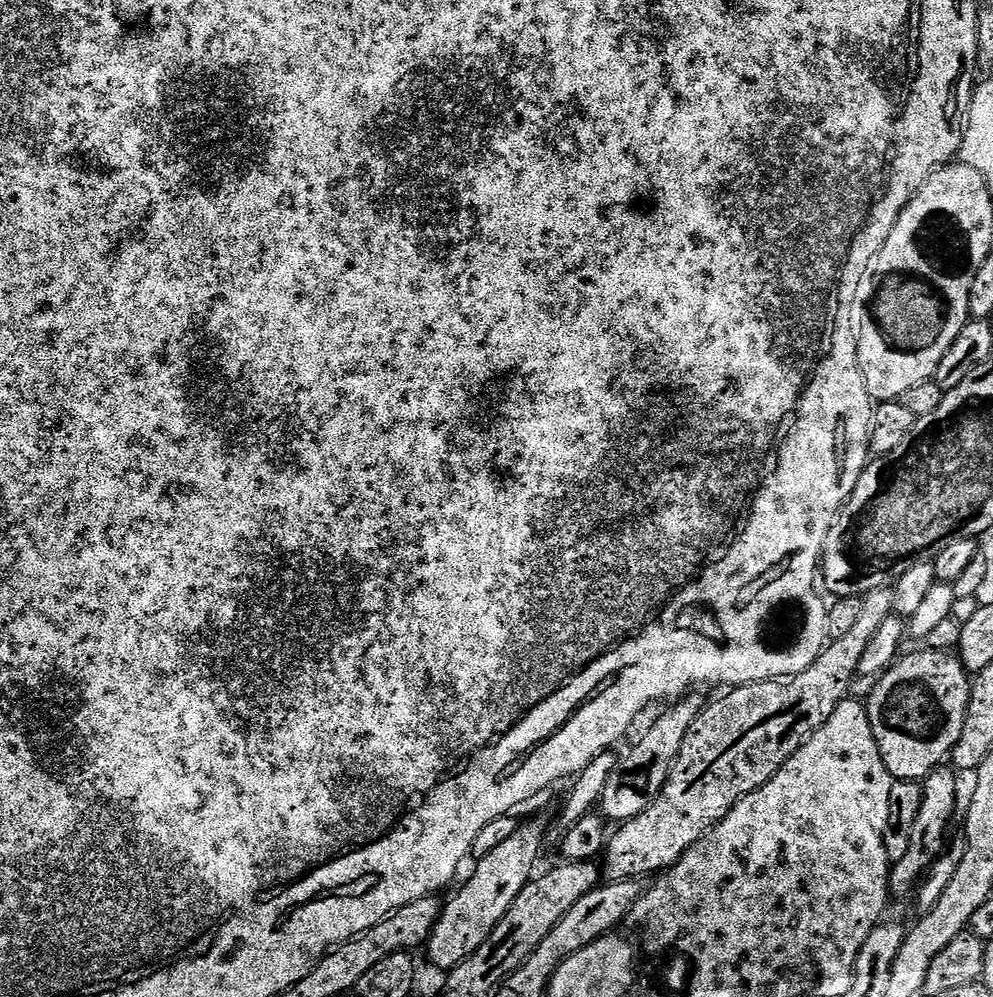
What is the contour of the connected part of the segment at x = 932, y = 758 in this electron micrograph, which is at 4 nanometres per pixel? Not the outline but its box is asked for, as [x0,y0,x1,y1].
[866,652,972,782]

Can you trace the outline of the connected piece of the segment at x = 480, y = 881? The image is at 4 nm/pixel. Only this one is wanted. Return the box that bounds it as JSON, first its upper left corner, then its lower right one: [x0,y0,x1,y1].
[426,820,546,972]

